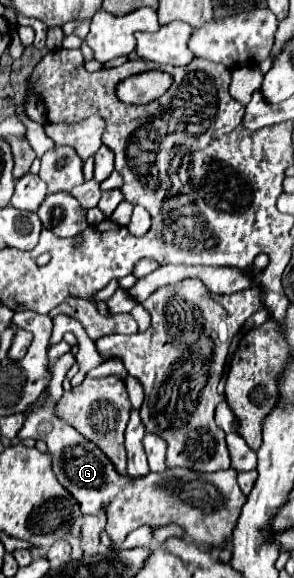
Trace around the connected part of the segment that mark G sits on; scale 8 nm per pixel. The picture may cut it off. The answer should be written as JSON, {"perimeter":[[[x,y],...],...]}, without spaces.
{"perimeter":[[[68,352],[52,364],[52,380],[48,386],[48,398],[44,404],[36,406],[18,432],[18,438],[34,438],[44,440],[48,444],[48,452],[52,456],[52,470],[58,482],[76,498],[82,514],[96,514],[102,506],[108,510],[108,534],[120,544],[126,536],[140,528],[162,528],[168,524],[178,524],[184,528],[186,536],[192,538],[200,548],[212,550],[230,542],[234,524],[240,516],[246,496],[238,488],[236,470],[220,470],[212,474],[192,472],[188,468],[168,468],[166,472],[150,472],[140,480],[132,480],[128,476],[120,476],[112,462],[102,454],[102,450],[80,436],[70,424],[60,420],[54,412],[62,392],[62,380],[66,372],[74,364],[74,356]]]}

